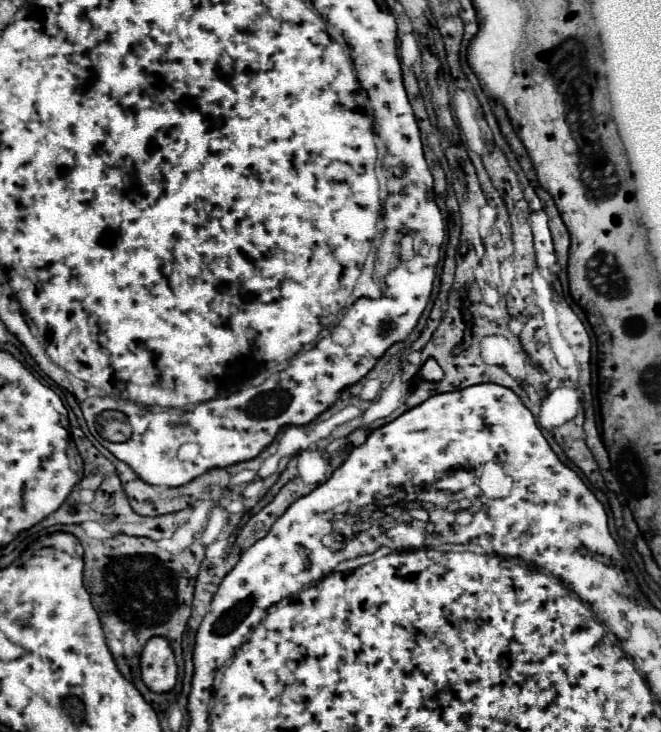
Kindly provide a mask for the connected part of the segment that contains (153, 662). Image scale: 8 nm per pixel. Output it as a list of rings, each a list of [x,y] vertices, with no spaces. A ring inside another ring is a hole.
[[[156,636],[152,640],[148,640],[148,644],[144,646],[142,652],[142,680],[144,684],[156,692],[170,692],[176,686],[176,662],[174,662],[174,654],[172,648],[168,644],[168,640]]]

